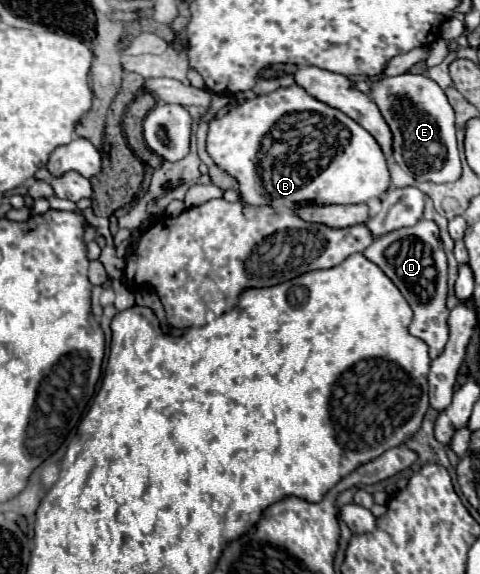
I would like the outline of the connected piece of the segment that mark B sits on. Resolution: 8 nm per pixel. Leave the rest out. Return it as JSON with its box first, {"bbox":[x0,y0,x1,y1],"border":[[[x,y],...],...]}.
{"bbox":[206,83,390,213],"border":[[[296,83],[244,99],[224,117],[212,119],[208,123],[206,151],[224,173],[236,179],[236,191],[246,213],[262,205],[274,207],[276,211],[296,209],[304,203],[356,205],[384,195],[390,187],[388,165],[376,139],[346,113],[318,101]]]}

